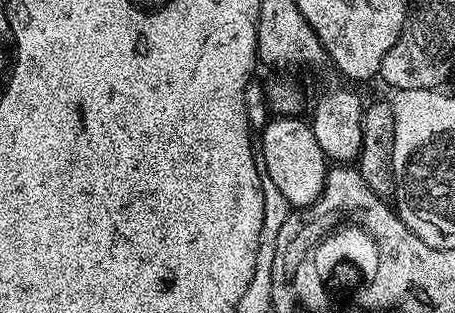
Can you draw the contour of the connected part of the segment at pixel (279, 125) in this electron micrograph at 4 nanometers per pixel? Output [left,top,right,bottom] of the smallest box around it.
[259,116,327,208]

